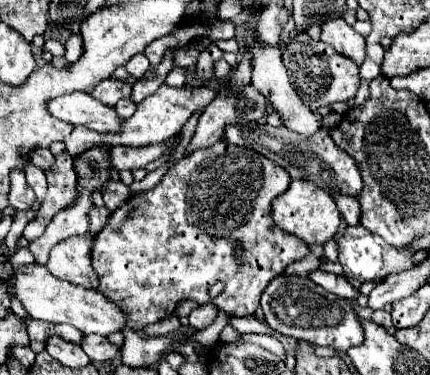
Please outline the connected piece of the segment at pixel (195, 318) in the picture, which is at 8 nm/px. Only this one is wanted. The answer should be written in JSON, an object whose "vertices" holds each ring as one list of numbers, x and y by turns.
{"vertices":[[203,304,203,306,197,306,191,314,189,314,189,324,193,330,201,330,201,328,207,328,209,324,215,322,219,314,219,308,215,304]]}

